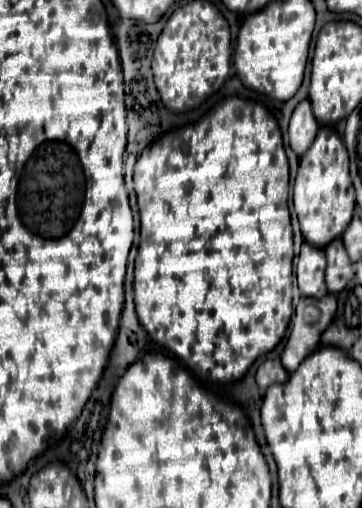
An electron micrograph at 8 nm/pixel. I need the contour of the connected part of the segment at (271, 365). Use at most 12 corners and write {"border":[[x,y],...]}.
{"border":[[278,357],[262,361],[256,383],[262,391],[284,383],[288,371]]}

